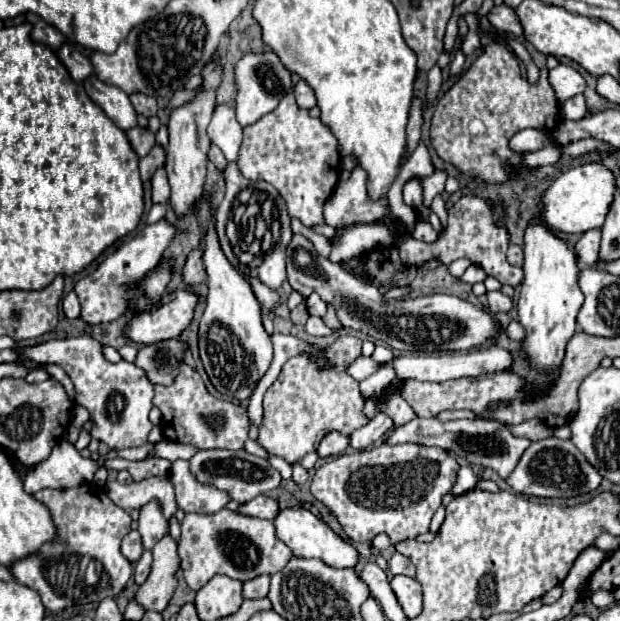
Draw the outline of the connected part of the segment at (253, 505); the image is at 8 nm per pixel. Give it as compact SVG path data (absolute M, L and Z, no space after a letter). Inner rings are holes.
M257 496L239 508L239 512L247 516L257 516L257 518L267 518L267 520L273 520L279 514L279 510L281 510L279 502L269 496Z

